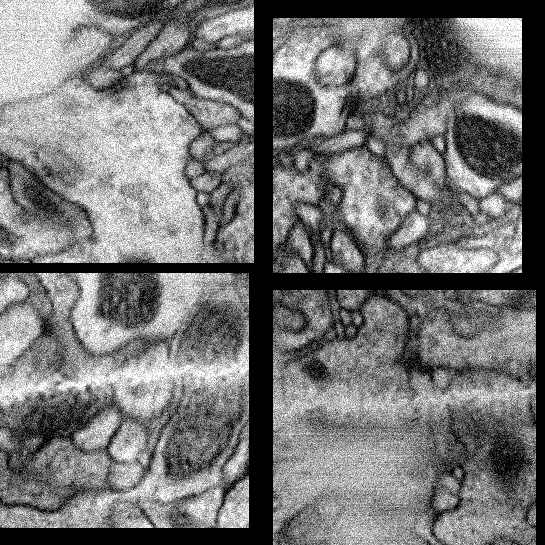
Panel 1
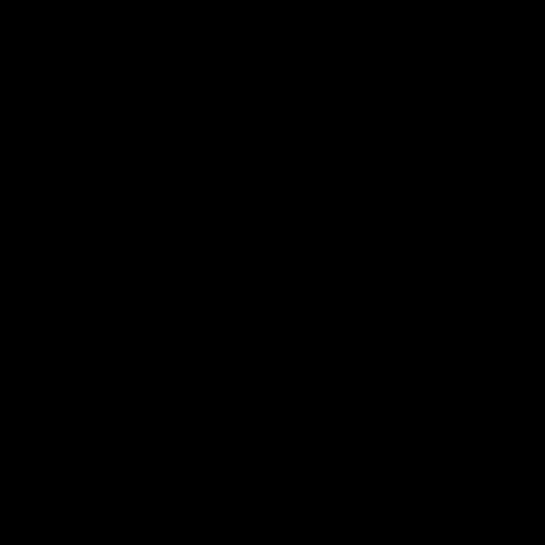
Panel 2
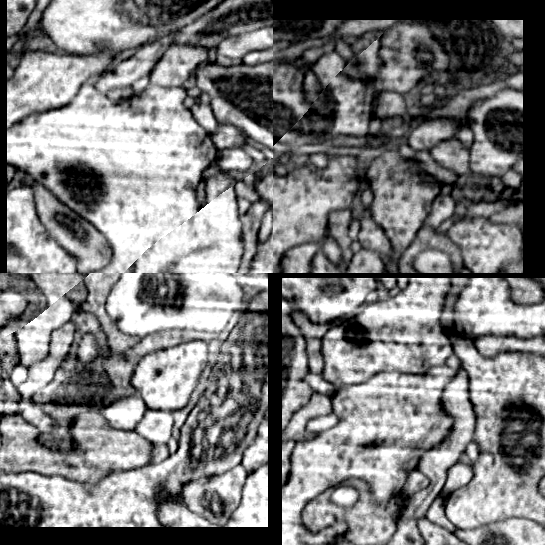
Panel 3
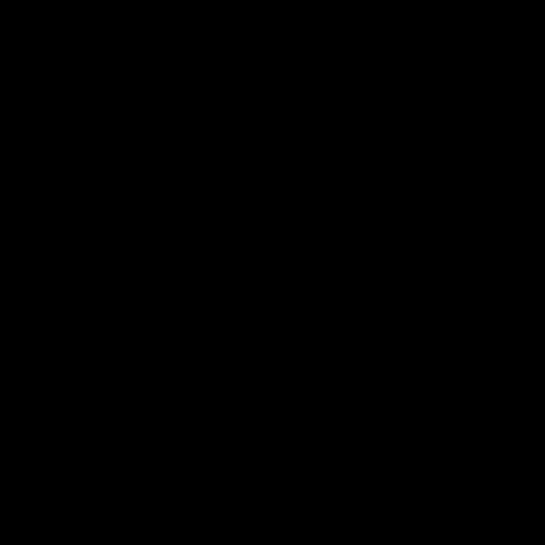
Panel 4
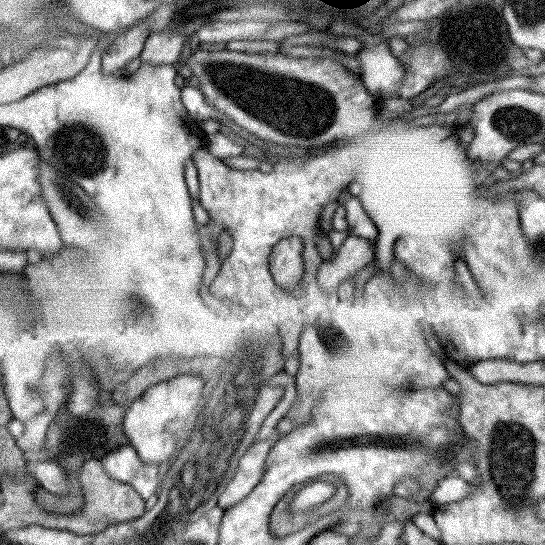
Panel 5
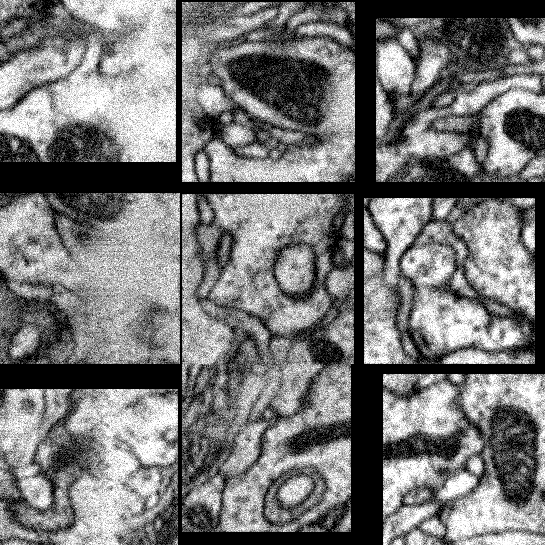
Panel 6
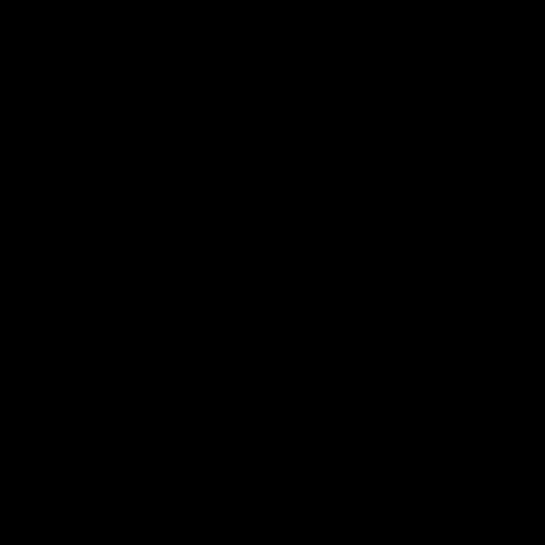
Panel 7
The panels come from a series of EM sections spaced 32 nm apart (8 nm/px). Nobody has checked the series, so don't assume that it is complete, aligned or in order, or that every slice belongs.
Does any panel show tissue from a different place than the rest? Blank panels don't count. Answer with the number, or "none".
none

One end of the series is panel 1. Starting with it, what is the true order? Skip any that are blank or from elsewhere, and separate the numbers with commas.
1, 3, 5, 6

